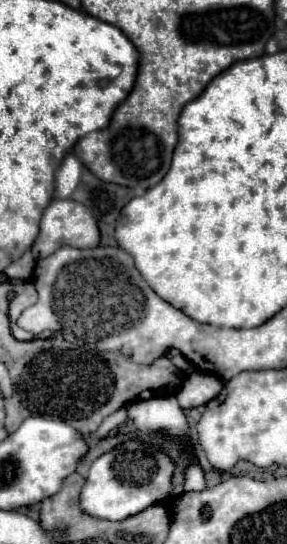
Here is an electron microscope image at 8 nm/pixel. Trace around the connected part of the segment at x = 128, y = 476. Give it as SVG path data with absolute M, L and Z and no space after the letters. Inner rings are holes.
M137 441L123 443L91 463L87 481L81 489L81 511L97 519L123 521L125 517L153 505L153 501L169 499L171 473L173 463L165 453Z

